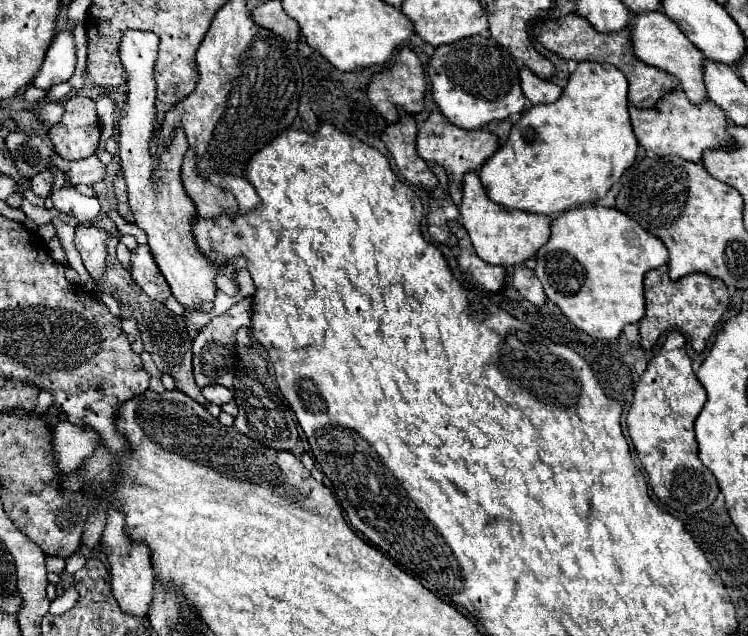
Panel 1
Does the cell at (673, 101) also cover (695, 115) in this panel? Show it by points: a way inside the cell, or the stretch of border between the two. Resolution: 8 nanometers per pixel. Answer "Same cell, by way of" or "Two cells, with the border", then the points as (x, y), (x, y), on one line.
Same cell, by way of (686, 107)

